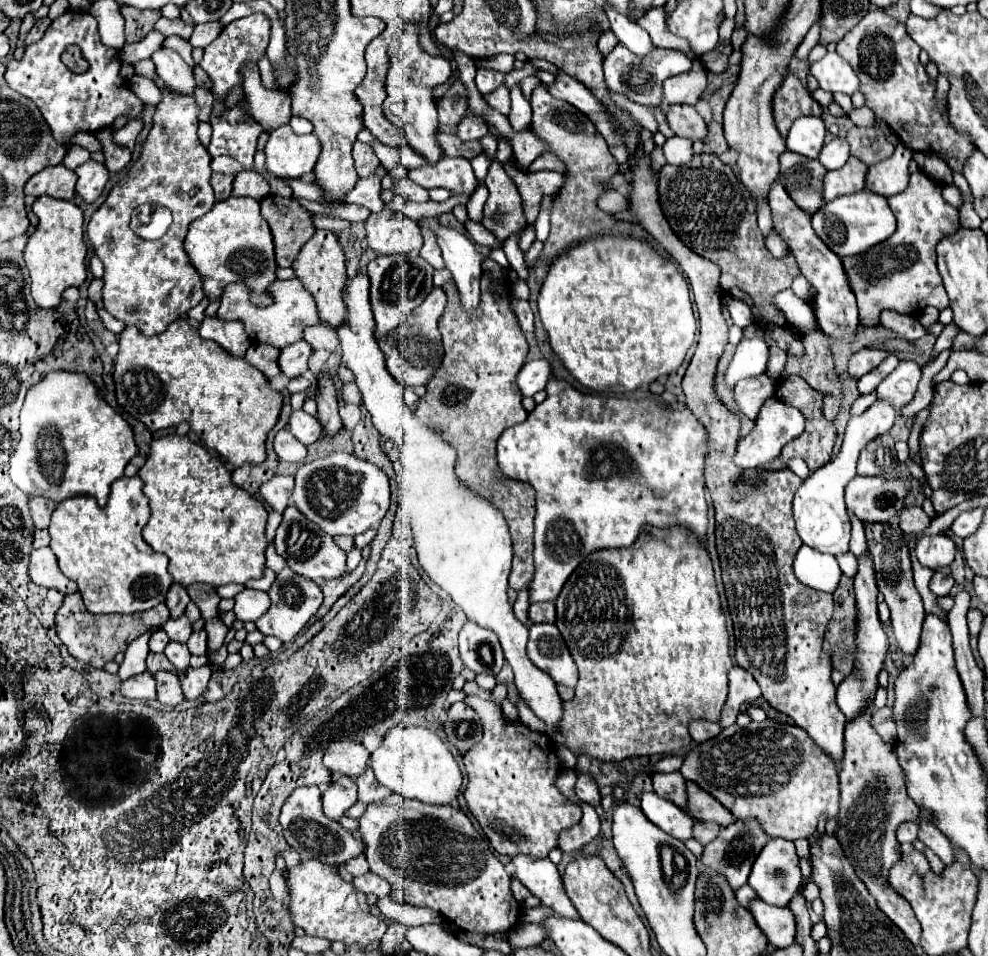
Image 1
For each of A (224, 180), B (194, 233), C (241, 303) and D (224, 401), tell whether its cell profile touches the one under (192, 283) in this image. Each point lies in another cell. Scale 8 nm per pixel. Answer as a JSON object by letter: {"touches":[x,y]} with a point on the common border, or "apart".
{"A":{"touches":[212,187]},"B":{"touches":[187,253]},"C":"apart","D":{"touches":[154,334]}}

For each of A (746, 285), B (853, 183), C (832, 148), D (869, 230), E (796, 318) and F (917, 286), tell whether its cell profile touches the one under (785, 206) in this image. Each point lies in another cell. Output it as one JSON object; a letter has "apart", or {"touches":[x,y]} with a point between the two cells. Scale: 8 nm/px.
{"A":{"touches":[795,260]},"B":"apart","C":"apart","D":{"touches":[822,240]},"E":{"touches":[814,314]},"F":{"touches":[851,291]}}

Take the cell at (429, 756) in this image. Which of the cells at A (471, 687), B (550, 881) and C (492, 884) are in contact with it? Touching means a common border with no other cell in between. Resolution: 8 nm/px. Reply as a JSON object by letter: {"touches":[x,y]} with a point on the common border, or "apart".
{"A":"apart","B":"apart","C":{"touches":[420,800]}}

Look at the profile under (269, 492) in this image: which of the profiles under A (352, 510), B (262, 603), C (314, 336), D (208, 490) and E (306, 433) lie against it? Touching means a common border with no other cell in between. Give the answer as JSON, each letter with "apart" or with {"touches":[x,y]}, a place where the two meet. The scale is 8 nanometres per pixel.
{"A":{"touches":[292,490]},"B":"apart","C":"apart","D":{"touches":[262,502]},"E":"apart"}

